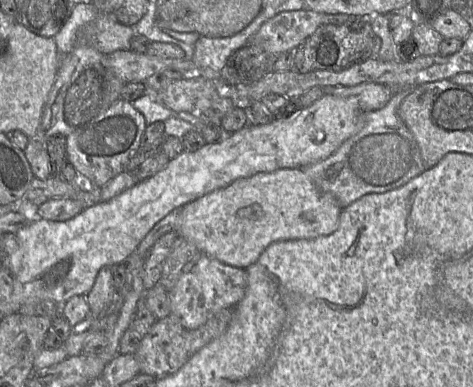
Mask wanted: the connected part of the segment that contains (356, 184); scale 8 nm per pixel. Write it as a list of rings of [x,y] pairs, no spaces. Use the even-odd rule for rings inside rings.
[[[415,87],[394,92],[381,109],[362,114],[362,126],[329,157],[301,167],[318,189],[333,195],[343,208],[371,193],[385,193],[409,182],[425,171],[420,148],[398,115],[403,99]]]

